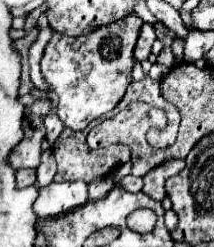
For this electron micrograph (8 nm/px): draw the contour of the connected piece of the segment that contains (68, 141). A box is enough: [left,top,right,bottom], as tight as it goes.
[52,127,131,183]

